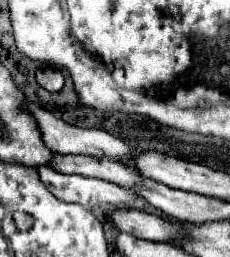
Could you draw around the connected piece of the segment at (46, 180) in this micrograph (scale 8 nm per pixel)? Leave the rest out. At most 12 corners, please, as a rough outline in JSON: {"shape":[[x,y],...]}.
{"shape":[[38,169],[40,181],[66,203],[124,205],[132,189]]}

